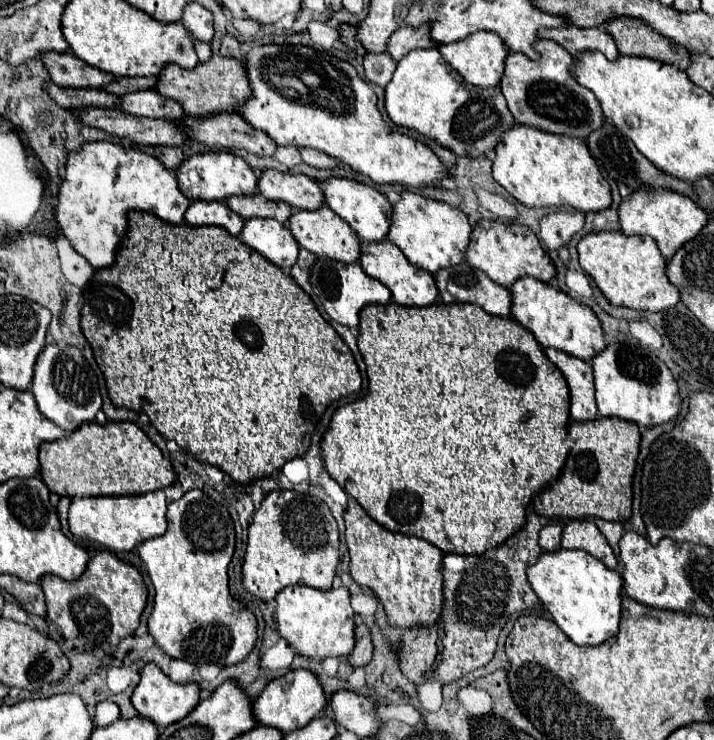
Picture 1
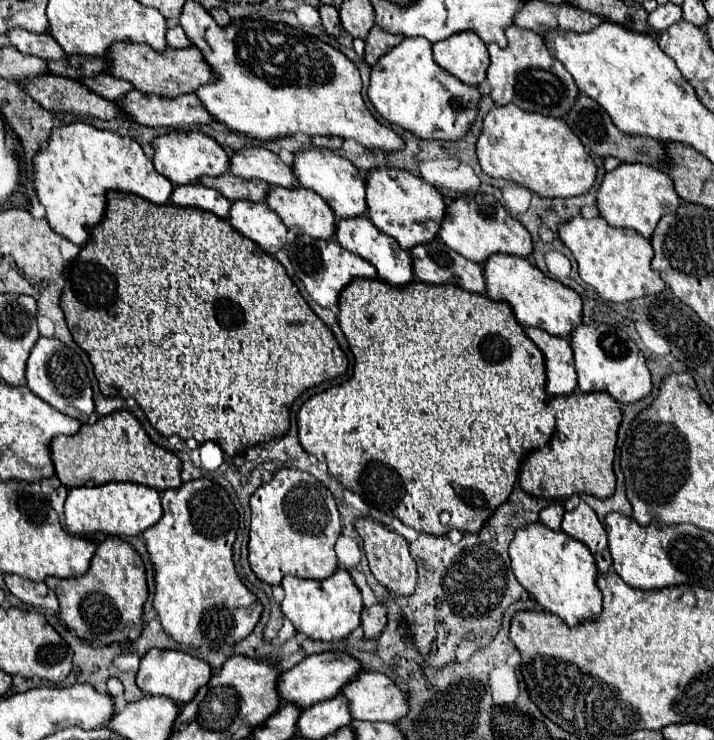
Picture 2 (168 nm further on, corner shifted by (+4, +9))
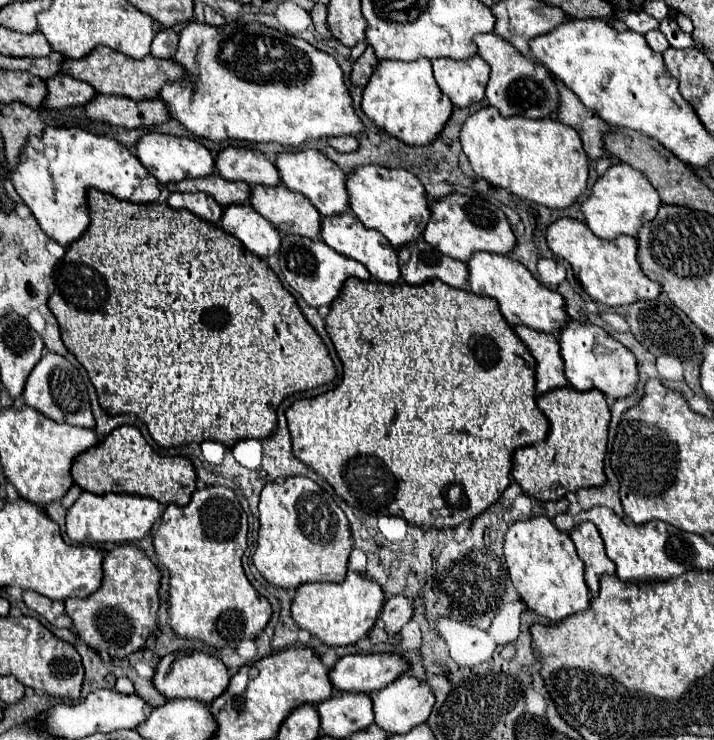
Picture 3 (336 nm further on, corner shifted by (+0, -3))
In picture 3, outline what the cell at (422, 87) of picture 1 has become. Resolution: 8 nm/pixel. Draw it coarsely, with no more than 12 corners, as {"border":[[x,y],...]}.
{"border":[[381,60],[361,108],[411,146],[453,112],[429,60]]}

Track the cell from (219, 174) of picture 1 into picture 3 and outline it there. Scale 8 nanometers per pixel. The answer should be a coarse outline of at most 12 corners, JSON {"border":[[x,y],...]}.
{"border":[[149,132],[135,154],[165,186],[205,178],[215,158],[191,138]]}

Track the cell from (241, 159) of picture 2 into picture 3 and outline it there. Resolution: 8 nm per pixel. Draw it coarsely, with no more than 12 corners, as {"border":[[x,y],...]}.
{"border":[[225,148],[217,172],[229,182],[279,186],[275,164],[259,150]]}

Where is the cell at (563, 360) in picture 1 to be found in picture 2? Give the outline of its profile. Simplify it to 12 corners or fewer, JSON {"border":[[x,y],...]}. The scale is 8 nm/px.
{"border":[[539,328],[523,330],[545,356],[545,392],[577,386],[569,340]]}

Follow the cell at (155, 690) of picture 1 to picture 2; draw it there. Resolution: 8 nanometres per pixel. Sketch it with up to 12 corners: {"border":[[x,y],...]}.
{"border":[[149,650],[137,686],[187,704],[211,666],[181,650]]}

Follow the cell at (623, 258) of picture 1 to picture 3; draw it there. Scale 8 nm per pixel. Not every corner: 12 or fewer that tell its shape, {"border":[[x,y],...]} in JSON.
{"border":[[561,218],[547,230],[583,290],[611,308],[655,300],[631,236]]}

